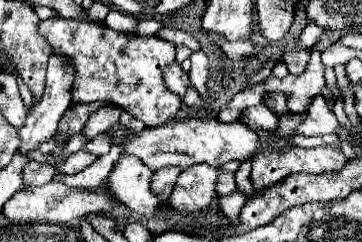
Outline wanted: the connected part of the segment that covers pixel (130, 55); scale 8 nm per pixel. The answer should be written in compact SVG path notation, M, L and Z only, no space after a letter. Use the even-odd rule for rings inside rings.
M53 16L49 20L39 22L39 32L47 38L53 52L65 54L69 58L69 64L75 68L75 86L73 86L73 100L77 102L93 102L93 100L111 100L113 104L125 106L135 118L143 120L149 128L165 124L169 118L177 114L177 110L183 106L181 98L167 90L161 68L171 64L175 60L175 46L167 40L155 38L155 36L139 36L139 34L123 34L115 32L103 24L95 22L75 22L65 20L61 16Z

